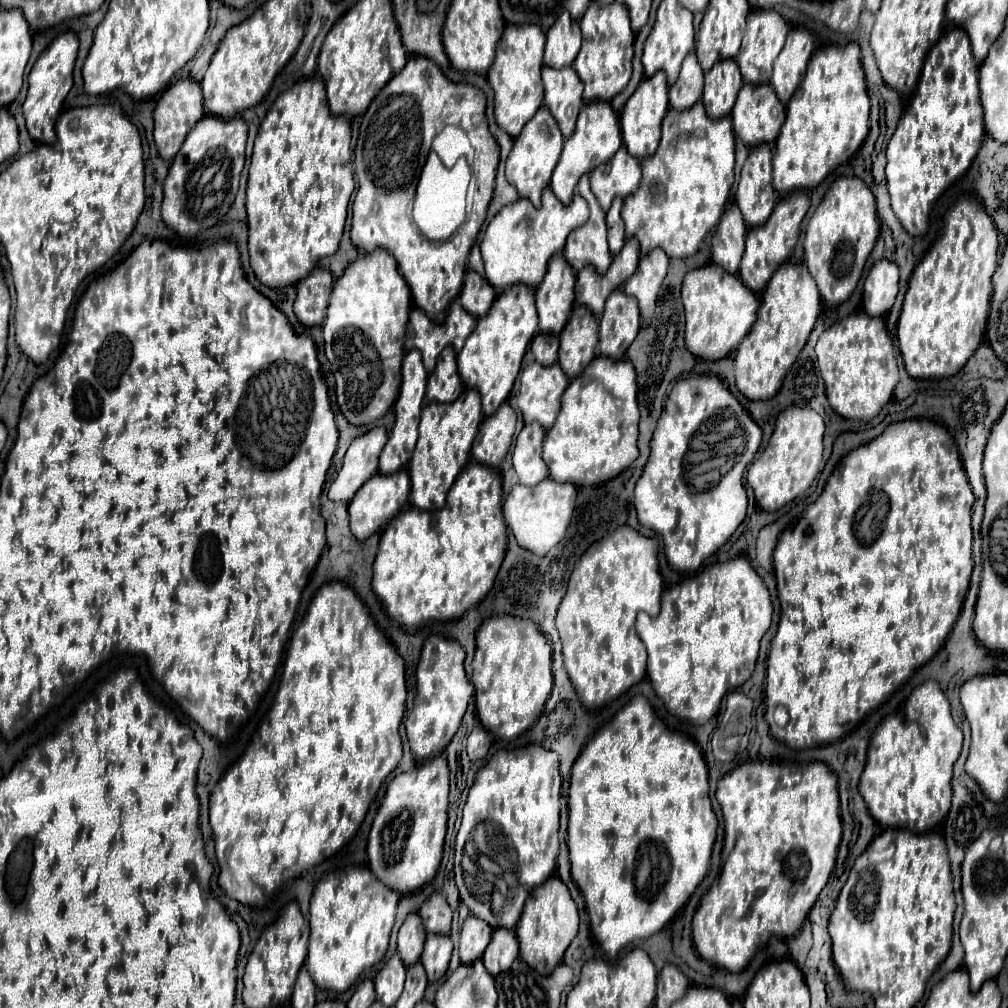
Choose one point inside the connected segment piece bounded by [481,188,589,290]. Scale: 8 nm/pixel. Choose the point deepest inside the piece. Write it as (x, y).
(520, 239)

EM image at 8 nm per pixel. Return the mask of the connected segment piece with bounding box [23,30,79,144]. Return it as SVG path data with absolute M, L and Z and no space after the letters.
M67 30L67 32L59 34L49 44L49 48L45 48L41 52L41 56L37 58L37 62L29 74L29 92L23 102L23 116L27 122L29 136L39 144L53 144L53 140L57 140L57 134L53 132L53 124L63 108L63 100L73 86L73 68L75 68L77 50L79 50L79 40L77 40L75 32Z

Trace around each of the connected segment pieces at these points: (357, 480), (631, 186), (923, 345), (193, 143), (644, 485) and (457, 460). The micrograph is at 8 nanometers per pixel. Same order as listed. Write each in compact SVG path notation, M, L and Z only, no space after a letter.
M373 428L351 442L343 458L343 466L329 488L329 498L333 502L349 502L355 496L355 492L377 472L379 454L385 444L385 428Z
M621 146L613 160L603 166L603 172L591 172L591 190L597 196L603 210L609 210L615 196L629 196L637 190L641 180L639 158L631 156L625 146Z
M963 196L943 218L943 232L919 260L897 322L897 344L913 378L949 378L985 340L991 276L997 268L997 228L977 198Z
M205 114L187 134L163 184L161 206L165 224L179 236L195 236L223 220L237 196L239 176L245 164L245 142L247 124L241 116L233 116L233 120L217 120L217 116Z
M695 374L673 386L653 432L651 456L635 486L637 518L643 526L661 534L671 568L695 572L703 560L717 552L745 520L747 492L743 486L743 472L759 450L761 436L761 428L753 424L753 418L745 408L741 408L739 400L725 388L721 378Z
M473 388L463 392L453 404L443 404L443 408L439 408L437 402L425 404L419 424L419 440L409 462L413 506L427 512L435 512L445 506L445 496L449 488L457 480L463 466L469 462L471 444L475 440L481 420L481 396Z

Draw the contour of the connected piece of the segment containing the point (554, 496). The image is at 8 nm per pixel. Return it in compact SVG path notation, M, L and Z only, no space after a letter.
M545 478L535 486L517 484L505 498L503 514L519 546L539 556L547 554L565 536L565 530L573 516L575 496L577 496L577 488L573 484L557 484L551 478Z

